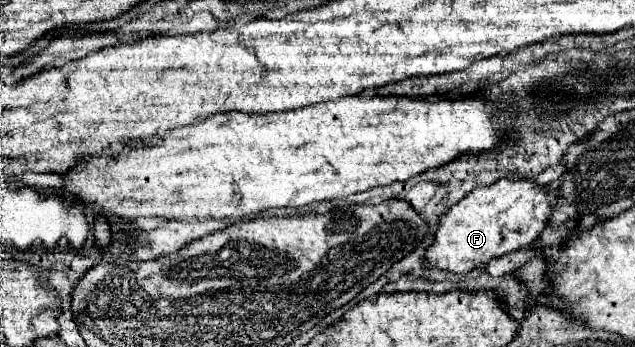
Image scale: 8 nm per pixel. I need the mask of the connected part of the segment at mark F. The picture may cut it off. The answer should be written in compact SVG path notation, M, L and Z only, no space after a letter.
M503 177L489 187L473 189L441 219L431 247L427 247L423 265L429 269L471 273L493 257L529 247L551 219L551 197L537 187L533 179Z

